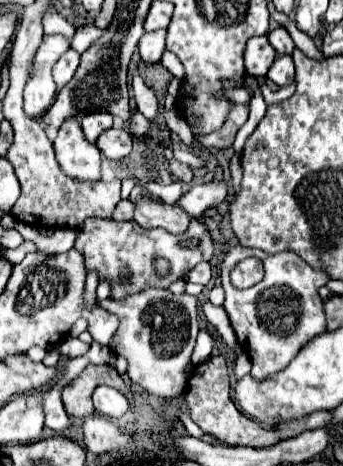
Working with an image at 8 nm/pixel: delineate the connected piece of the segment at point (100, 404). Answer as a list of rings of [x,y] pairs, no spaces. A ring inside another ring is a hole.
[[[98,386],[92,394],[92,402],[96,414],[102,414],[112,420],[122,418],[128,412],[128,400],[110,386]]]

